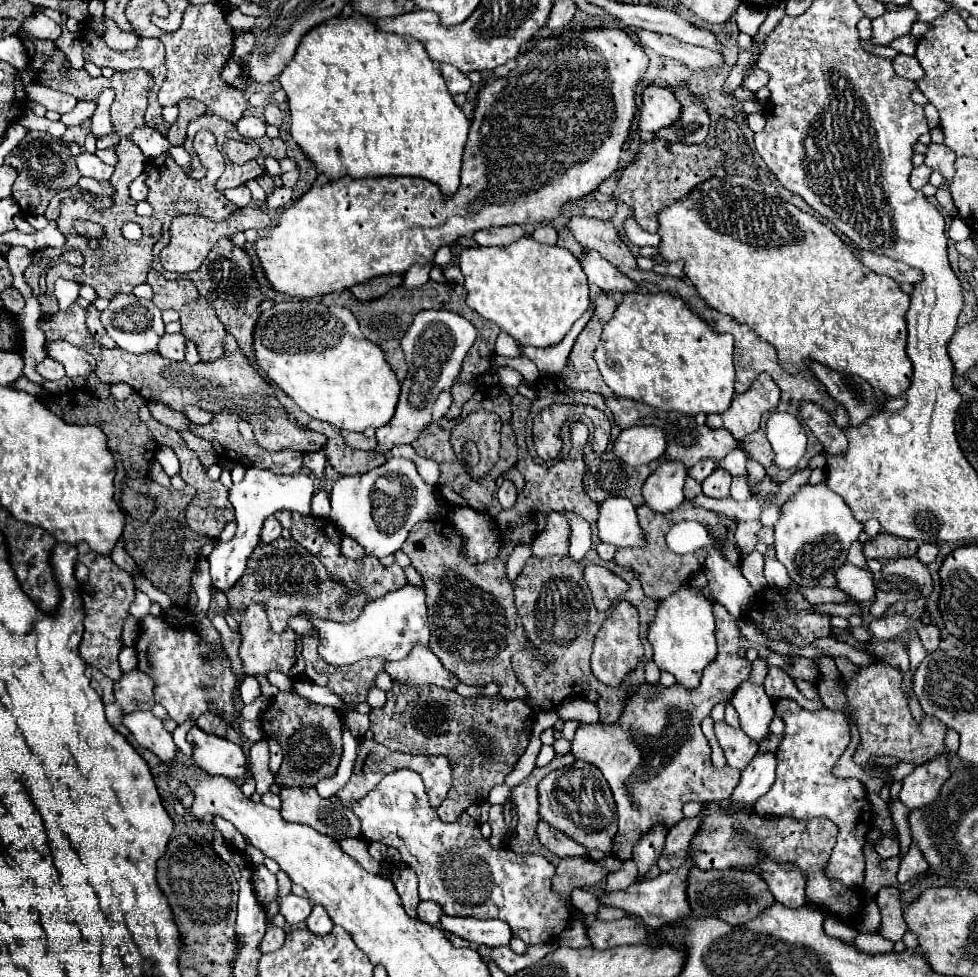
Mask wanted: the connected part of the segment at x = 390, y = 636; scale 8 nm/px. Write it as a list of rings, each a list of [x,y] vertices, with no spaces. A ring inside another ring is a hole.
[[[405,584],[399,590],[387,592],[379,600],[371,600],[361,616],[349,624],[333,622],[333,620],[315,620],[309,614],[301,614],[319,628],[321,646],[319,654],[333,666],[355,664],[365,658],[381,656],[385,660],[401,660],[415,644],[429,644],[429,620],[427,620],[427,606],[425,606],[425,588]]]

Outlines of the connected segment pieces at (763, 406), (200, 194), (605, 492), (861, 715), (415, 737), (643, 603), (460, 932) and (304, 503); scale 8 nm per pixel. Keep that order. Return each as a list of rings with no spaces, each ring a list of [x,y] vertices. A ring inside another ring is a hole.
[[[761,374],[747,392],[735,394],[729,410],[723,414],[709,414],[707,426],[709,428],[725,428],[729,430],[737,440],[743,440],[745,436],[759,430],[761,416],[775,408],[779,402],[779,388],[771,380],[771,376]]]
[[[167,158],[167,164],[161,164],[159,160],[145,164],[145,174],[147,174],[147,186],[149,186],[147,202],[153,204],[153,208],[155,208],[153,216],[163,222],[163,238],[159,240],[159,244],[153,250],[153,268],[159,270],[166,278],[166,270],[161,266],[159,254],[169,244],[169,226],[171,226],[173,216],[197,214],[197,216],[207,216],[209,220],[227,220],[237,208],[235,208],[235,204],[227,202],[223,192],[215,190],[215,182],[205,188],[205,178],[203,180],[187,178],[185,172],[179,166],[175,166],[171,158]]]
[[[591,448],[585,450],[587,460],[587,476],[585,476],[585,490],[591,500],[601,504],[611,496],[627,496],[635,506],[645,504],[641,488],[651,472],[657,468],[655,464],[631,468],[625,466],[613,450],[605,454],[595,454]]]
[[[877,662],[869,668],[859,668],[859,674],[853,680],[841,682],[861,732],[861,742],[855,752],[855,762],[859,766],[867,764],[875,756],[895,756],[901,762],[913,762],[919,766],[943,752],[947,726],[933,716],[923,716],[921,724],[913,720],[907,698],[901,690],[901,674],[895,668]]]
[[[393,686],[391,692],[387,692],[387,704],[383,710],[375,710],[371,712],[371,732],[375,736],[375,740],[391,750],[399,750],[399,752],[409,752],[409,754],[441,754],[445,758],[449,758],[451,768],[453,768],[453,786],[447,794],[447,800],[443,800],[441,808],[437,810],[439,818],[443,822],[455,822],[459,820],[459,814],[465,812],[471,804],[479,804],[485,802],[489,790],[497,784],[503,784],[505,776],[513,770],[513,766],[517,764],[517,760],[521,758],[521,754],[525,752],[527,744],[529,744],[529,736],[531,736],[531,728],[533,728],[533,720],[535,714],[531,712],[531,708],[523,702],[523,700],[503,700],[499,696],[499,706],[491,708],[489,706],[491,698],[463,698],[457,692],[451,690],[443,690],[437,686],[421,686],[421,688],[409,688],[409,686]],[[471,730],[483,730],[487,736],[491,736],[491,744],[495,744],[495,754],[489,758],[485,758],[475,742],[477,742],[477,732]]]
[[[593,548],[585,554],[585,558],[581,562],[575,562],[569,554],[567,556],[547,556],[547,558],[531,556],[515,580],[515,606],[517,606],[517,612],[523,620],[525,632],[527,632],[533,648],[535,650],[551,650],[555,662],[545,668],[533,656],[533,652],[521,650],[511,658],[511,664],[513,664],[517,680],[529,692],[531,706],[549,710],[549,708],[561,704],[565,698],[577,698],[587,690],[597,690],[601,694],[601,698],[597,702],[599,712],[601,712],[601,722],[611,724],[611,722],[619,722],[623,708],[627,706],[627,700],[633,696],[633,688],[645,684],[645,666],[639,664],[637,670],[619,688],[609,688],[593,676],[591,666],[589,666],[589,650],[593,648],[595,634],[599,632],[599,628],[603,624],[603,614],[597,612],[597,608],[593,606],[591,592],[583,580],[583,570],[589,564],[603,566],[603,568],[611,570],[613,574],[619,574],[629,584],[625,600],[629,600],[637,608],[641,630],[645,636],[645,630],[655,612],[655,600],[647,598],[643,594],[639,580],[631,572],[627,572],[627,570],[623,572],[615,564],[615,560],[613,562],[601,560]]]
[[[443,916],[441,926],[449,930],[451,934],[457,934],[459,938],[475,944],[485,944],[489,948],[493,946],[507,946],[513,938],[511,926],[501,920],[477,920],[477,918],[453,918]]]
[[[247,468],[243,482],[233,484],[233,488],[229,492],[229,500],[237,512],[237,516],[235,516],[237,534],[227,544],[215,544],[215,548],[209,556],[213,586],[217,590],[223,590],[223,592],[233,588],[239,582],[239,578],[243,576],[251,552],[259,544],[259,534],[261,534],[265,518],[275,514],[277,510],[285,510],[285,508],[291,512],[299,512],[299,514],[307,516],[307,514],[311,514],[313,494],[315,494],[315,478],[311,474],[305,474],[305,472],[275,474],[275,472],[263,470],[263,468]]]

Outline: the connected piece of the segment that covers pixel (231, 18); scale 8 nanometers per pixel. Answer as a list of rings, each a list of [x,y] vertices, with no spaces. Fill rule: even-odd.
[[[231,8],[231,12],[227,14],[227,22],[231,24],[233,30],[239,30],[239,28],[251,30],[253,24],[255,24],[255,16],[245,16],[245,14],[241,14],[237,8]]]

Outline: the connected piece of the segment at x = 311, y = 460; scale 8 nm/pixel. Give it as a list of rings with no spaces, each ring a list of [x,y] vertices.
[[[323,450],[307,452],[303,464],[305,464],[305,468],[311,470],[313,476],[317,476],[319,480],[325,480],[325,464],[327,464],[327,460],[325,460],[325,452]]]

